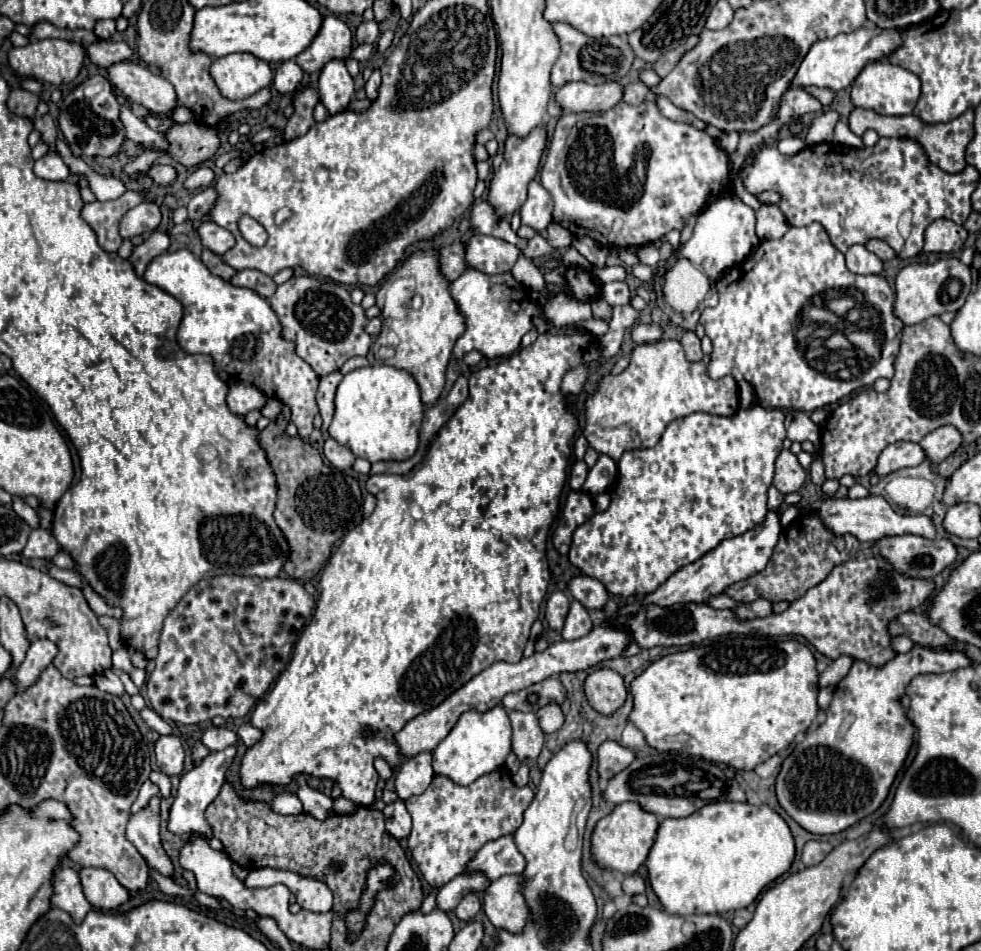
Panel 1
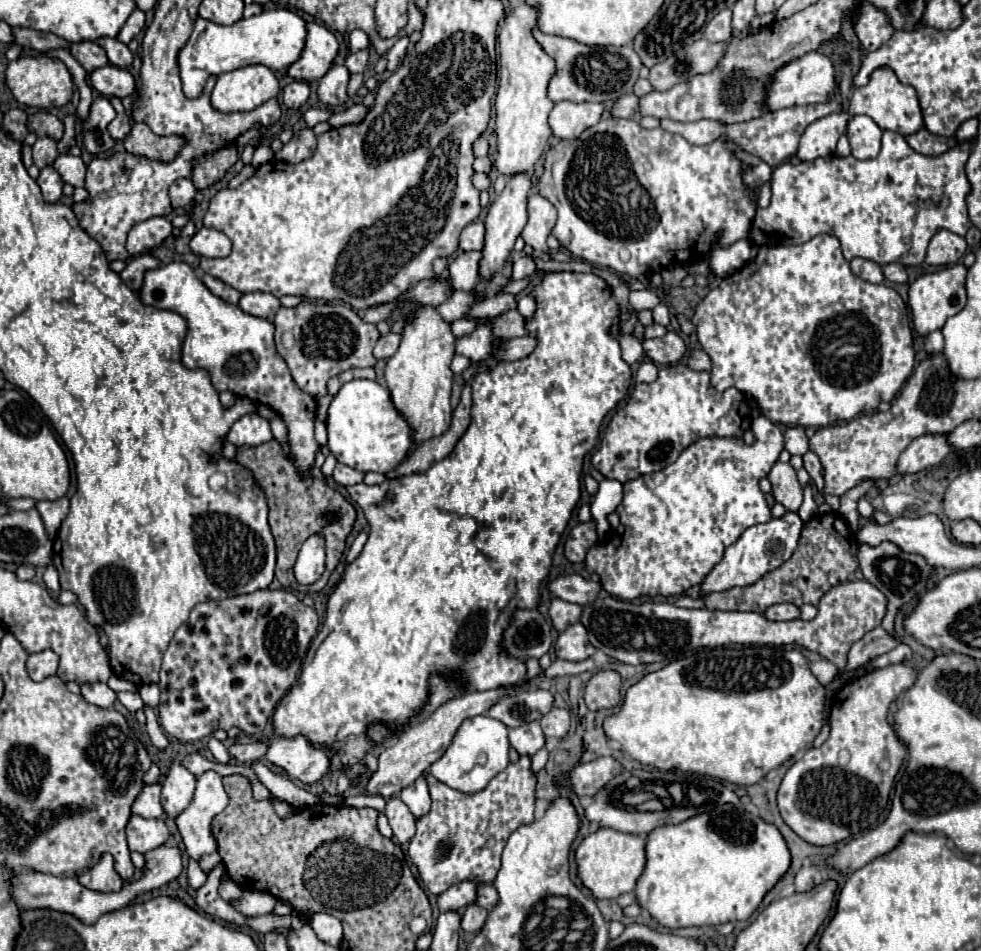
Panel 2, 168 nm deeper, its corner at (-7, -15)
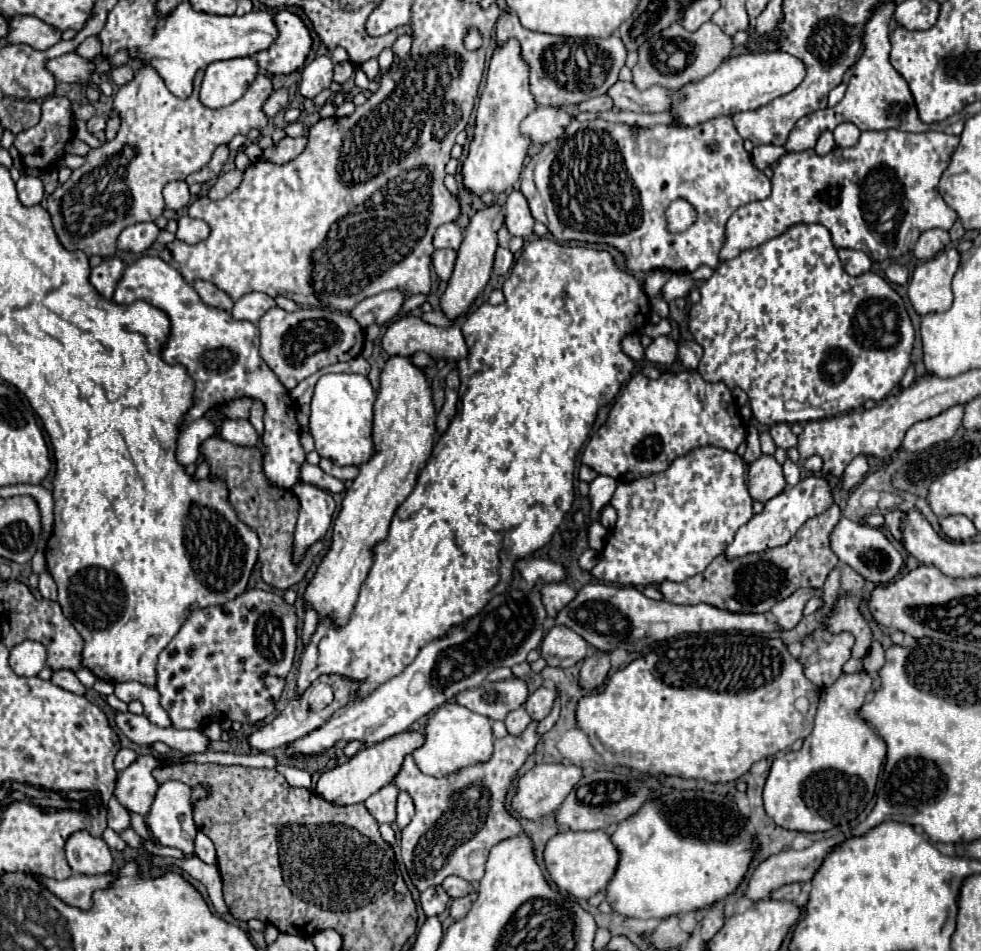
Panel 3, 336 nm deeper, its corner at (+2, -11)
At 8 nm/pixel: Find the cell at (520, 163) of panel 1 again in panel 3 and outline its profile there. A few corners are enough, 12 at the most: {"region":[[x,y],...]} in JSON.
{"region":[[505,210],[475,212],[441,308],[465,314],[487,286]]}

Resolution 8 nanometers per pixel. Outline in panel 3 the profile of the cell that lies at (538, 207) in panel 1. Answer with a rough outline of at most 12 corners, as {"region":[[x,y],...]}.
{"region":[[513,190],[505,202],[509,234],[527,238],[535,220],[527,198]]}

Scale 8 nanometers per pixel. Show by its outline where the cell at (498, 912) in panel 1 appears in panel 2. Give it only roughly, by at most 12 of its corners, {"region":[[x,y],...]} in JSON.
{"region":[[492,884],[476,886],[476,904],[492,910],[498,902]]}

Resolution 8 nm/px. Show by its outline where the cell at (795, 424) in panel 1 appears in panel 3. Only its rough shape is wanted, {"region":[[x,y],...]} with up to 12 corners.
{"region":[[789,424],[771,426],[769,434],[783,450],[797,446]]}

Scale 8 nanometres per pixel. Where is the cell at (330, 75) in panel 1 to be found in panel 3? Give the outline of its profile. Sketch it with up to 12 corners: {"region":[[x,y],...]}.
{"region":[[317,56],[301,72],[299,92],[315,98],[333,82],[333,62]]}

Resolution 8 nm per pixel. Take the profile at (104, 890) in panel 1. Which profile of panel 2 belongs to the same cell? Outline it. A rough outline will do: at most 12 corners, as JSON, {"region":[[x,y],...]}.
{"region":[[102,854],[78,882],[98,892],[124,886],[110,854]]}

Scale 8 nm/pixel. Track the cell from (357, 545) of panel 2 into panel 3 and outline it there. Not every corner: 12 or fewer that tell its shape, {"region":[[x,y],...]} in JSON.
{"region":[[313,609],[305,613],[302,629],[304,645],[315,632],[319,617]]}

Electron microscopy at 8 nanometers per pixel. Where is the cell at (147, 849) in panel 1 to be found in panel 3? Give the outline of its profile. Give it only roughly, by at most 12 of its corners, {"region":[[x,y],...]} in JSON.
{"region":[[115,798],[109,800],[109,828],[121,834],[131,828],[129,812]]}

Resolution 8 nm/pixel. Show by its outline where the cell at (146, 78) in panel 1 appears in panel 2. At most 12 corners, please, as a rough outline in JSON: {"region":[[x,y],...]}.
{"region":[[116,66],[90,72],[90,84],[102,96],[132,96],[134,78]]}

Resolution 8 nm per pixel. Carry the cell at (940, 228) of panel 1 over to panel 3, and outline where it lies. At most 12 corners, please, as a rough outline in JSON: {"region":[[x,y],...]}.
{"region":[[941,228],[919,236],[913,254],[919,260],[937,256],[951,244]]}

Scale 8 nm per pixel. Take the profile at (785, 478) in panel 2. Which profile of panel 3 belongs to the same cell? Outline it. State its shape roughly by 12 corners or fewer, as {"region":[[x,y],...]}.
{"region":[[765,454],[749,466],[749,494],[763,504],[787,486],[781,464]]}

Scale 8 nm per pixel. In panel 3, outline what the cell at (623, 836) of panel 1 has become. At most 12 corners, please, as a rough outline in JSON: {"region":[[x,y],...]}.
{"region":[[603,830],[561,832],[545,848],[559,890],[605,890],[621,854]]}

